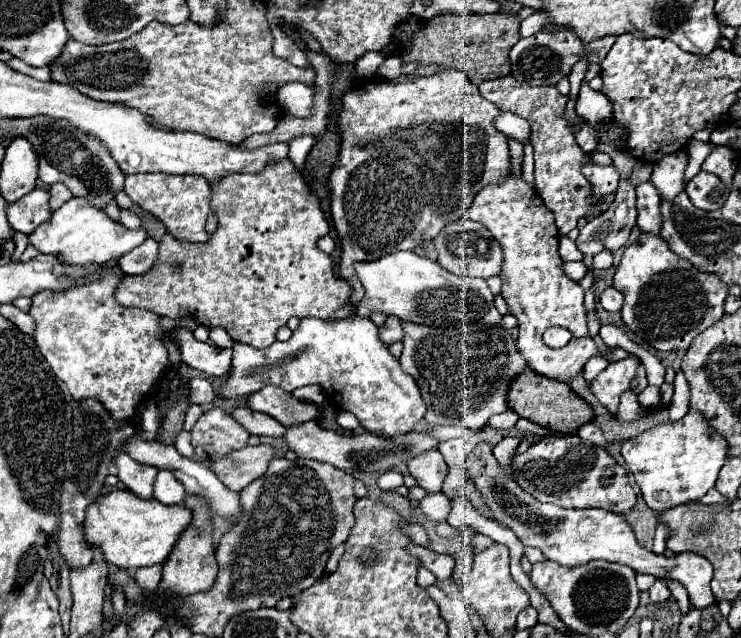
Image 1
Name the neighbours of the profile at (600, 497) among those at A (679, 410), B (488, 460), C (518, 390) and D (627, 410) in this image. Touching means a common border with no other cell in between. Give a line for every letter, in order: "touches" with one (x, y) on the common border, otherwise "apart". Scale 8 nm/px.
A: apart
B: touches (559, 505)
C: touches (567, 432)
D: apart

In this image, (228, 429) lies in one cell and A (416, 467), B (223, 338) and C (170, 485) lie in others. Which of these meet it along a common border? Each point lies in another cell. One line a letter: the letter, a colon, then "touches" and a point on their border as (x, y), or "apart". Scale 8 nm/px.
A: apart
B: apart
C: apart

